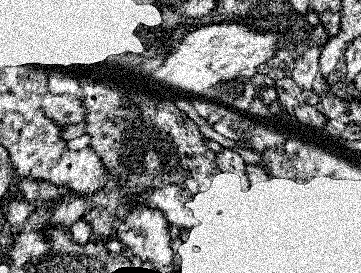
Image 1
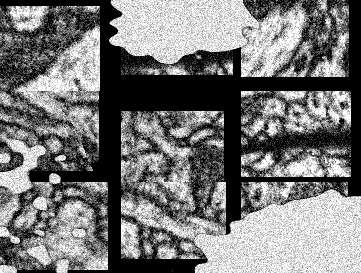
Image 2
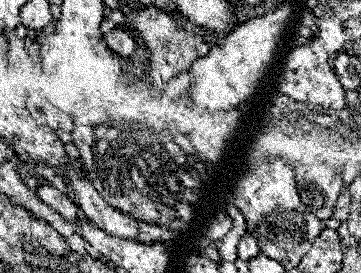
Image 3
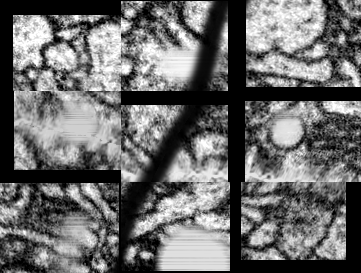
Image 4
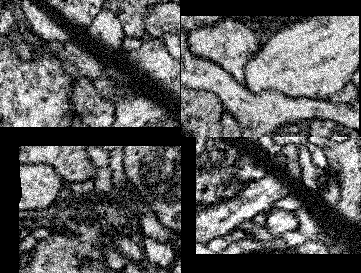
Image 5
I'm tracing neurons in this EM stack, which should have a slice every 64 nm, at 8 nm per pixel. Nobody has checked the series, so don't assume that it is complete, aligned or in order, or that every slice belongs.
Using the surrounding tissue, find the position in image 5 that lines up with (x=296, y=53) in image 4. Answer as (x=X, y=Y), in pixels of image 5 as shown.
(x=324, y=100)

